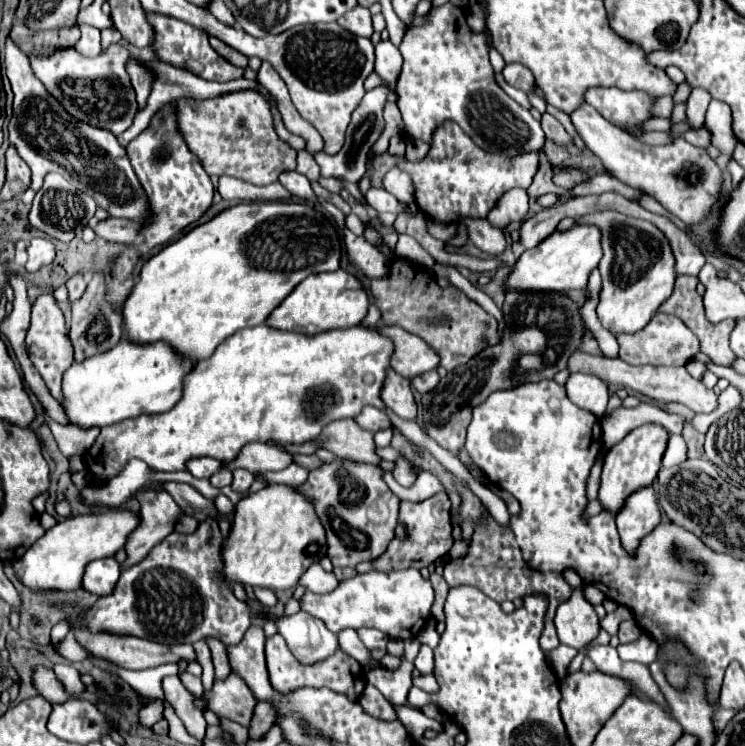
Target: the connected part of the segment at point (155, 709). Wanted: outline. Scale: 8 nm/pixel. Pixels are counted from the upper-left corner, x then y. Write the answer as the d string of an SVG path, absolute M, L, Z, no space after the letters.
M154 700L152 704L144 706L138 712L138 724L144 728L150 728L154 722L158 722L162 718L162 712L164 712L164 704L160 700Z

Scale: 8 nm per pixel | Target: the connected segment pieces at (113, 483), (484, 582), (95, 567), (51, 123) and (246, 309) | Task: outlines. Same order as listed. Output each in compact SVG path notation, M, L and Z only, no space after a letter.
M130 460L130 462L126 462L126 466L122 468L122 472L120 472L118 476L114 476L114 478L108 482L108 486L104 486L104 488L86 486L86 488L82 490L82 494L84 494L84 502L90 504L90 506L110 506L110 508L118 508L118 506L120 506L122 502L126 502L136 490L144 488L148 482L154 482L154 480L158 480L158 482L168 482L168 480L186 482L186 484L190 484L190 486L196 488L203 496L210 500L215 500L221 493L228 496L236 505L240 501L240 498L242 498L242 496L238 496L238 494L232 490L231 486L218 489L213 487L208 479L196 479L192 474L188 474L188 472L158 472L158 470L152 470L148 464L144 464L144 462L140 462L140 460Z
M488 516L486 524L476 526L476 530L472 534L472 546L470 546L468 556L460 558L460 560L448 560L444 564L444 580L450 586L464 586L464 584L476 586L496 602L516 600L516 598L524 598L528 594L544 594L548 598L550 606L548 606L546 618L544 618L544 632L540 636L540 648L554 650L560 644L558 636L556 636L556 628L554 628L554 612L562 602L566 602L570 598L572 588L566 584L562 574L540 574L538 570L532 570L524 562L512 530L496 524L496 520L492 516Z
M100 558L88 564L82 586L96 596L104 596L114 590L118 578L120 578L120 564L116 562L116 558Z
M10 38L6 40L4 64L14 90L14 116L8 124L8 138L16 146L20 158L32 170L30 188L38 192L42 188L44 176L58 172L72 186L90 194L108 214L144 220L150 214L148 202L144 202L144 190L140 190L140 182L128 162L126 150L118 144L118 138L108 130L100 130L72 118L62 108L62 104L52 98L48 88L34 76L28 56L20 54Z
M244 202L244 204L236 204L230 210L222 210L218 216L214 216L212 220L208 220L206 224L200 224L196 228L192 228L188 234L184 234L180 240L168 244L164 250L160 250L156 256L152 256L140 272L140 280L134 286L132 294L128 296L128 300L124 302L124 334L134 340L134 342L154 342L154 340L166 340L170 342L180 354L196 358L196 360L204 360L210 358L214 354L214 350L220 346L220 342L224 342L228 336L232 336L236 330L248 328L248 326L258 326L264 324L264 320L270 316L270 312L280 306L280 302L310 274L318 274L318 272L330 272L330 270L338 270L340 268L340 256L342 256L342 242L340 242L340 234L338 228L334 226L334 222L324 216L322 212L318 212L312 206L306 204L294 204L294 202Z

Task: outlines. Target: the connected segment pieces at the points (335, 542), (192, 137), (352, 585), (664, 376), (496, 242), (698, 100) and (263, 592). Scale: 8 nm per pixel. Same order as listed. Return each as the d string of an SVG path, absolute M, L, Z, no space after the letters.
M336 460L312 470L306 484L296 490L314 500L328 534L328 558L334 566L356 566L386 552L388 542L394 538L400 500L382 480L382 470L378 466Z
M240 92L204 102L176 100L176 112L186 144L210 176L228 174L256 186L266 186L276 182L280 172L296 170L296 150L276 136L270 106L260 94Z
M406 568L398 572L378 572L370 570L366 574L356 574L350 580L340 580L338 586L328 594L306 592L300 598L300 610L322 620L326 628L334 634L352 628L378 628L390 638L410 636L416 638L430 618L430 608L434 602L434 590L430 580L426 580L418 570Z
M576 350L576 354L572 354L572 358L568 360L568 370L570 372L584 372L584 374L594 374L610 384L616 386L624 386L624 388L632 388L638 394L650 396L654 400L662 400L662 402L680 402L684 406L688 406L694 412L712 412L716 408L716 400L718 396L714 394L714 390L706 390L706 386L698 380L694 380L686 368L670 368L670 366L630 366L624 360L616 358L616 360L608 360L604 356L590 356L582 350Z
M466 218L462 222L468 226L470 242L476 248L480 248L482 252L492 254L492 256L500 256L506 250L506 236L504 236L504 232L494 228L488 220L484 220L484 222L468 222L468 218Z
M704 88L692 90L692 94L688 98L688 108L686 108L686 114L688 114L688 120L692 122L692 128L698 128L704 124L704 114L706 114L710 100L712 100L712 96L708 90L704 90Z
M252 588L252 590L254 590L254 596L262 604L266 604L266 606L274 606L276 604L276 594L272 590L268 590L268 588Z

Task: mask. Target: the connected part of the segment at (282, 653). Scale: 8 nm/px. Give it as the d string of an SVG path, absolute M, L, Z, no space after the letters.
M276 634L272 638L266 640L266 666L268 666L268 680L270 680L270 686L280 692L280 694L290 694L298 688L304 688L304 686L312 686L312 688L330 688L338 694L344 694L352 700L358 700L364 686L366 686L366 674L364 670L360 668L360 664L348 656L342 648L338 648L330 658L322 660L322 662L316 662L312 666L304 666L300 662L296 662L296 658L292 656L292 652L288 650L288 644L286 640Z

